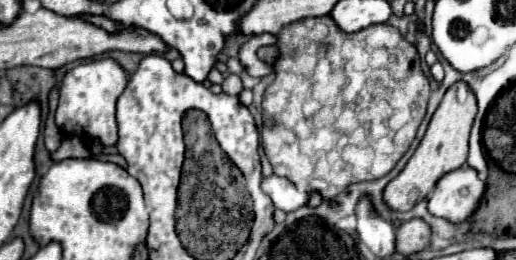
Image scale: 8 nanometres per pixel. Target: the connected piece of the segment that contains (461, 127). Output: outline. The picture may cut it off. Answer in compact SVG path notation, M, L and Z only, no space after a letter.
M451 85L449 91L445 93L443 101L439 103L437 111L431 117L431 123L425 131L425 137L421 139L419 147L415 149L413 157L407 161L407 165L403 167L403 171L385 185L383 189L383 201L389 209L393 211L409 211L415 203L423 201L437 185L437 181L449 173L459 169L465 159L467 159L467 149L469 149L469 131L473 125L473 117L477 113L477 103L475 103L475 95L469 91L465 101L459 103L457 101L457 85Z

